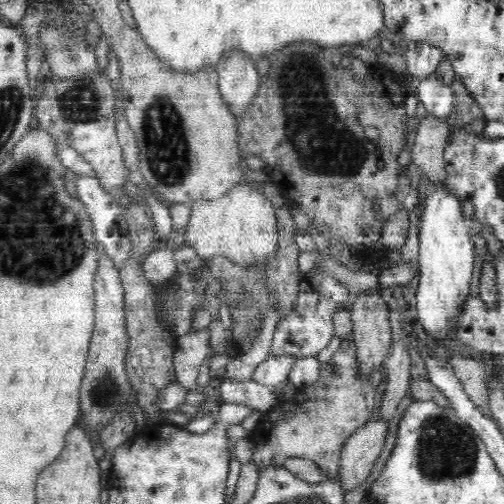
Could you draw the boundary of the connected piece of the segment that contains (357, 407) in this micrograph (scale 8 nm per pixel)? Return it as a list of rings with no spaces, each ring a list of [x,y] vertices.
[[[344,338],[340,349],[331,359],[321,364],[321,370],[316,384],[312,383],[312,394],[304,394],[305,387],[297,389],[292,400],[300,408],[294,408],[294,418],[280,418],[280,405],[277,401],[268,410],[268,416],[258,424],[254,443],[254,454],[251,462],[259,470],[266,466],[281,466],[287,458],[306,457],[313,460],[327,479],[336,479],[340,470],[340,453],[348,438],[370,420],[374,412],[374,396],[376,388],[382,382],[382,374],[374,369],[367,375],[360,371],[358,355],[353,340]]]

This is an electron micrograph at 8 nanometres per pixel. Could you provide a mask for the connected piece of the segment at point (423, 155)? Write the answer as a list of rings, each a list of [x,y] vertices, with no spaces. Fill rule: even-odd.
[[[429,113],[417,125],[414,145],[411,149],[412,164],[422,170],[424,180],[428,178],[435,184],[444,184],[447,178],[446,162],[443,154],[454,134],[465,132],[478,136],[486,128],[486,119],[478,119],[460,128],[452,127],[437,116]]]

